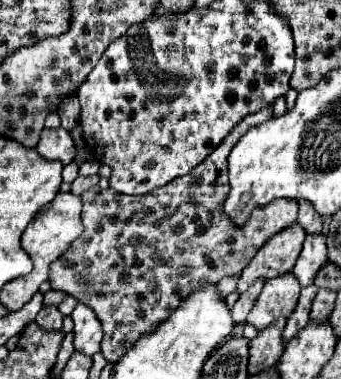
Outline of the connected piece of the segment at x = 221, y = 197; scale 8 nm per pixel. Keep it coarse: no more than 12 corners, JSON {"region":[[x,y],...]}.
{"region":[[241,119],[187,175],[89,189],[85,231],[51,263],[119,361],[189,293],[241,273],[295,199],[223,211]]}

